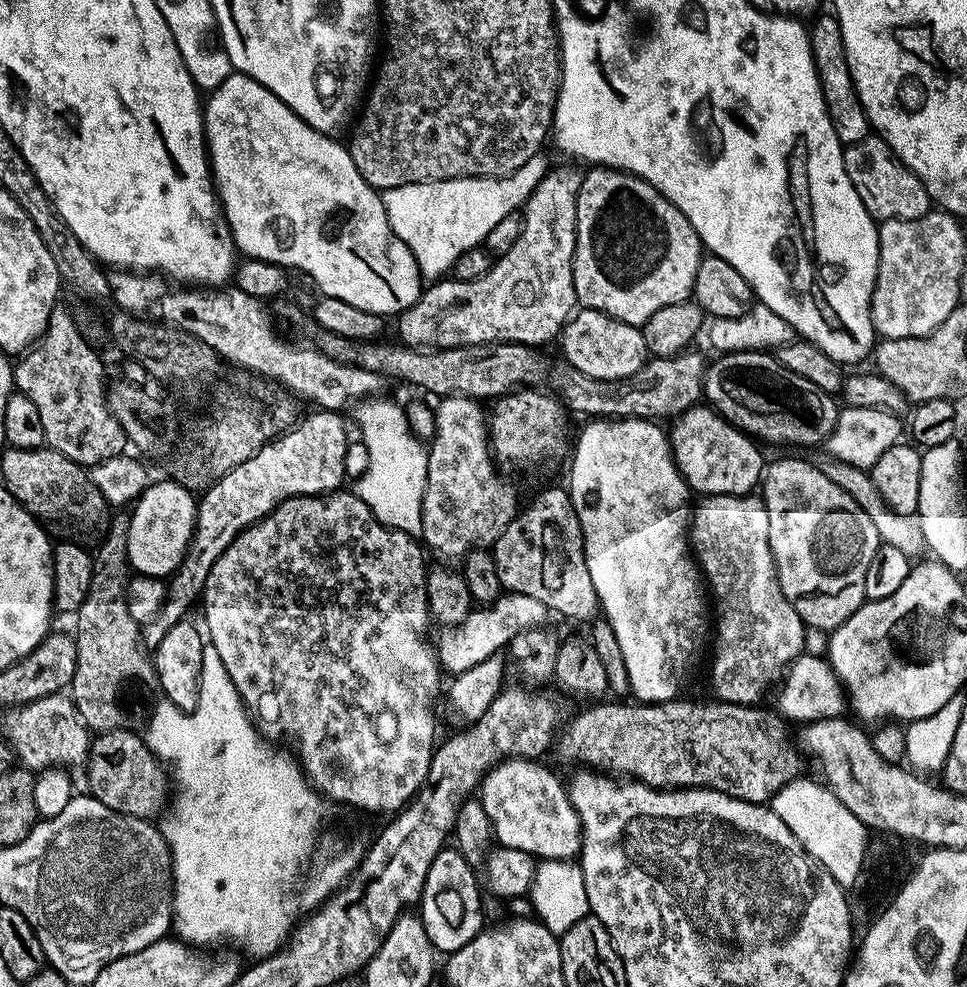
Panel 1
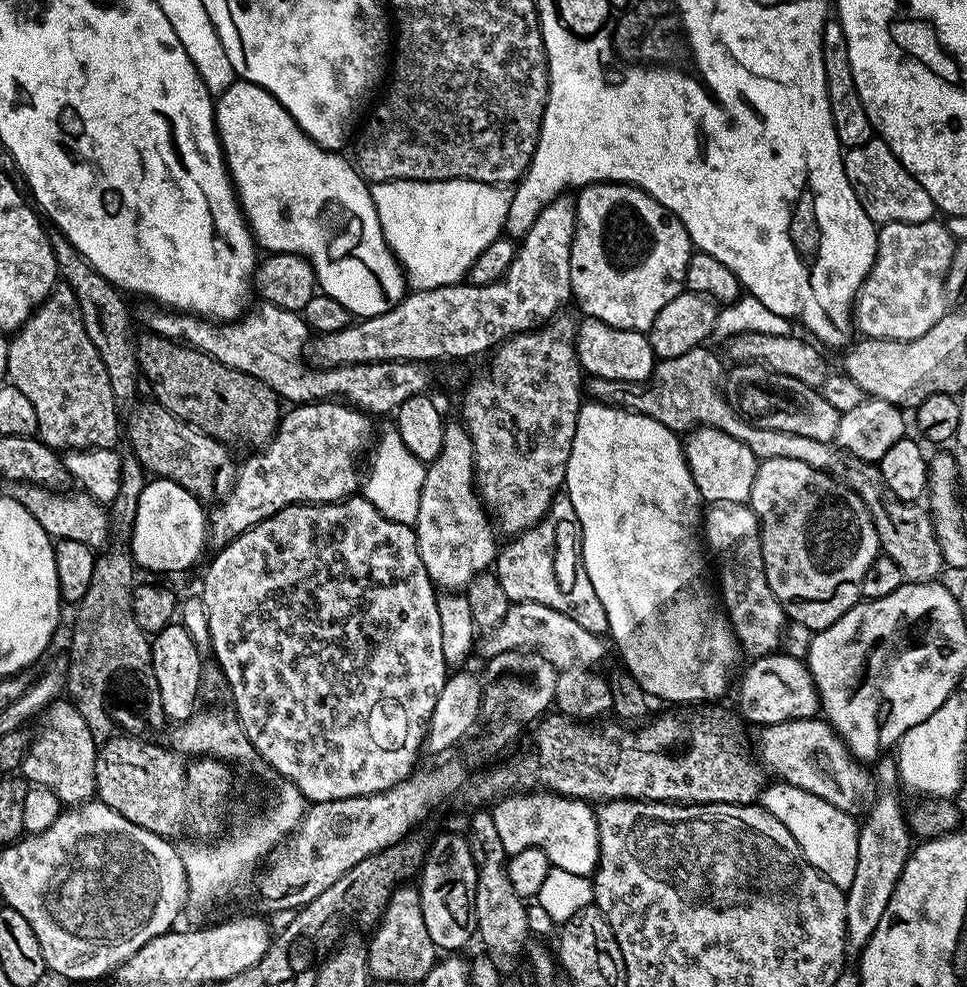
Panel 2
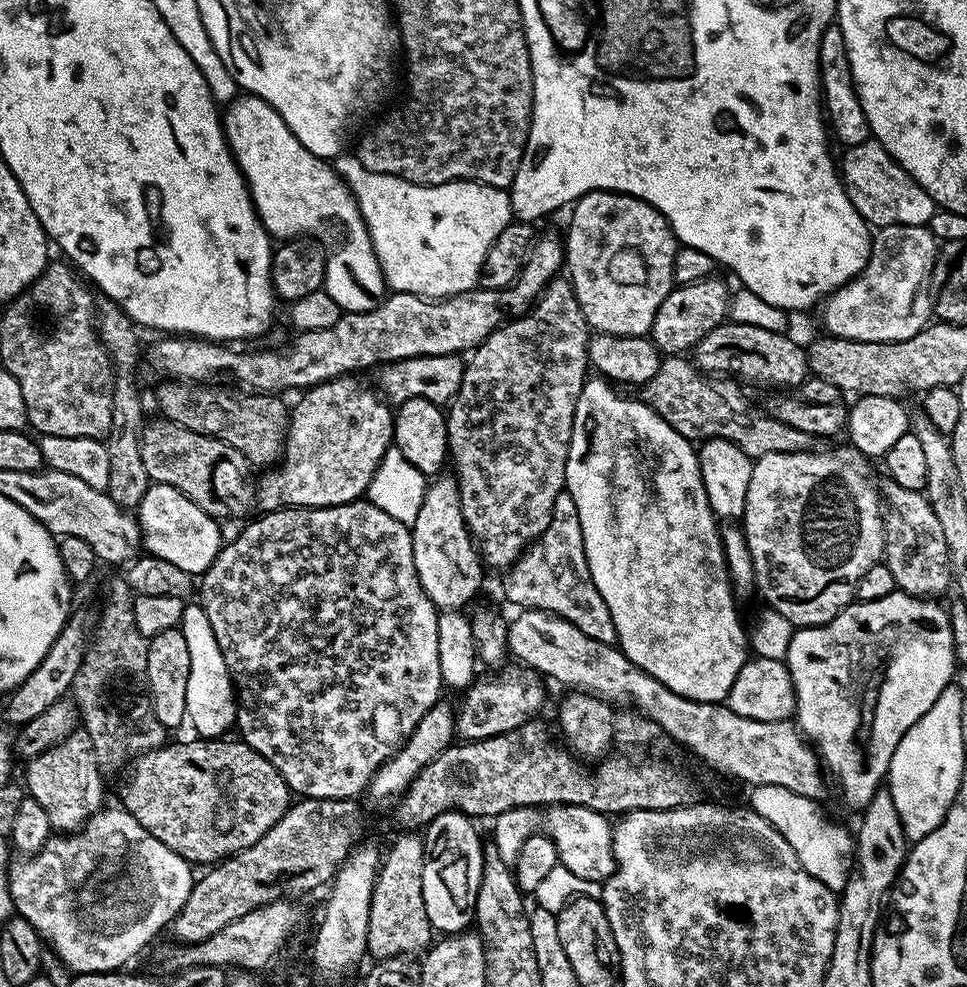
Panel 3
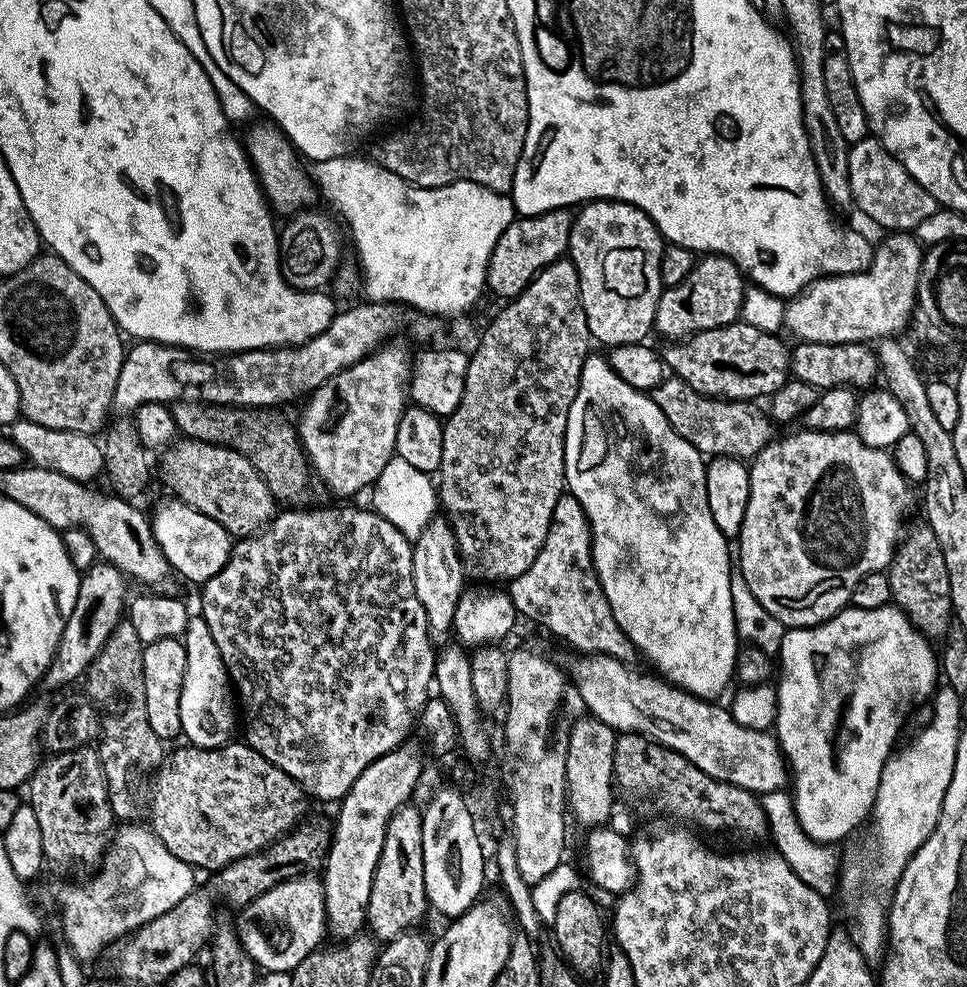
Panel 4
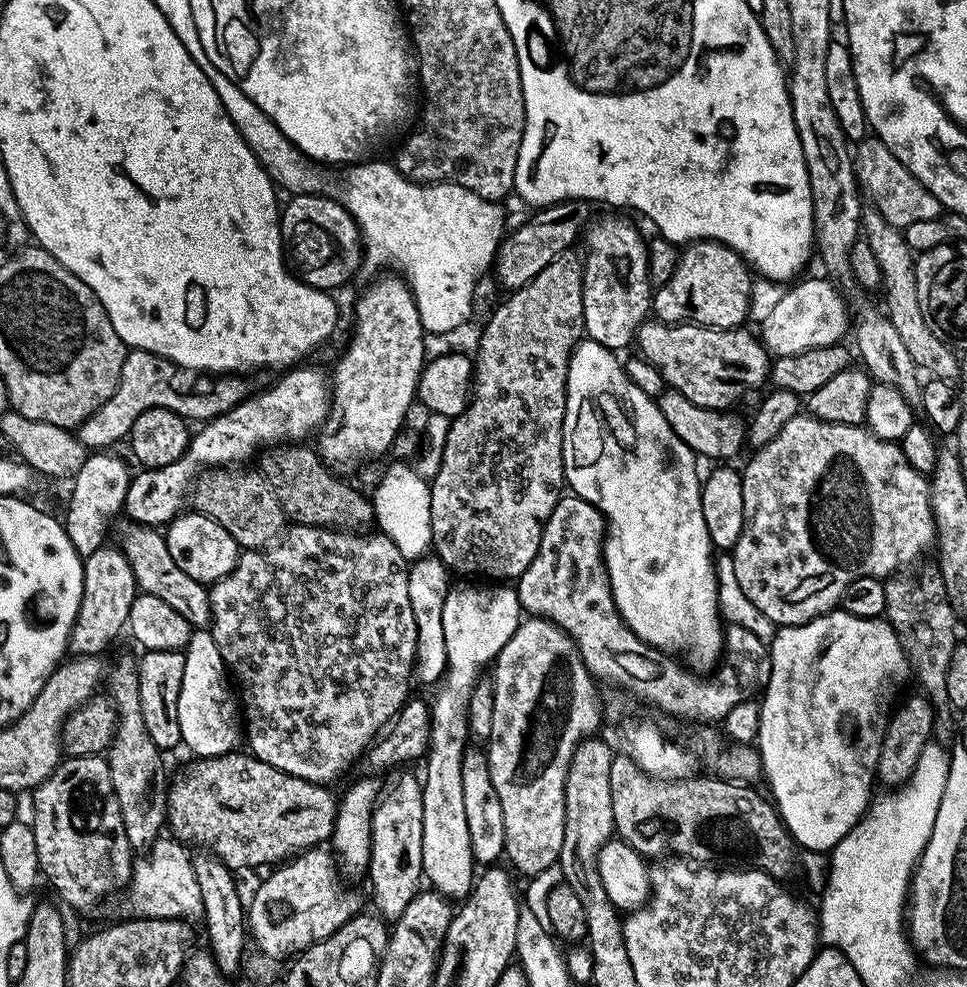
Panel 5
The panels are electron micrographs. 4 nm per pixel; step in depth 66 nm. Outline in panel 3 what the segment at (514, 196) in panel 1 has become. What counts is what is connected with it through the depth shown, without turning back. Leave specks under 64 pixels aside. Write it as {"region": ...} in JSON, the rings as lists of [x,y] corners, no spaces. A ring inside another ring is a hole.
{"region":[[[341,154],[335,157],[334,167],[336,173],[343,178],[348,189],[351,190],[353,198],[356,199],[356,204],[360,208],[360,213],[366,222],[368,233],[372,239],[374,254],[378,258],[380,268],[384,271],[385,285],[392,292],[405,292],[415,296],[425,296],[427,300],[445,300],[447,296],[457,296],[463,292],[472,291],[473,288],[479,285],[482,262],[486,258],[486,250],[490,250],[490,242],[494,242],[494,238],[498,238],[498,234],[502,234],[502,230],[506,230],[506,226],[513,223],[514,220],[512,215],[512,197],[502,188],[476,184],[472,180],[455,180],[445,184],[415,184],[414,182],[406,182],[400,176],[374,174],[374,170],[366,170],[355,154]]]}

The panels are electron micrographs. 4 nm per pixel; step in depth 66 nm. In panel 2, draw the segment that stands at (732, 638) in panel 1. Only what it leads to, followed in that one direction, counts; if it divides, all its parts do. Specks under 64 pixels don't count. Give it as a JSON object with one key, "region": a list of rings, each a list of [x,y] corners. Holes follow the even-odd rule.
{"region":[[[713,503],[709,508],[712,509],[709,512],[707,509],[702,516],[702,536],[714,561],[718,595],[728,613],[736,643],[752,658],[775,653],[786,632],[786,617],[778,598],[774,598],[774,590],[770,590],[770,582],[766,582],[758,518],[748,504]]]}

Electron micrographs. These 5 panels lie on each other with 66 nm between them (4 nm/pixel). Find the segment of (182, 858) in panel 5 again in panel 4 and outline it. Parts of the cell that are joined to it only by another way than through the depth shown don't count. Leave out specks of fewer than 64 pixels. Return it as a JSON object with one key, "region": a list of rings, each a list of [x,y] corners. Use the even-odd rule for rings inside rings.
{"region":[[[128,822],[115,829],[106,855],[95,872],[96,876],[90,877],[85,884],[64,884],[56,892],[56,900],[60,903],[60,920],[64,923],[64,940],[80,960],[92,960],[102,955],[104,948],[111,949],[117,942],[146,926],[146,922],[158,918],[158,914],[166,914],[166,910],[178,906],[186,894],[194,891],[194,869],[174,858],[174,854],[170,854],[170,850],[166,850],[166,846],[162,846],[159,838],[152,833],[151,827],[136,822]]]}

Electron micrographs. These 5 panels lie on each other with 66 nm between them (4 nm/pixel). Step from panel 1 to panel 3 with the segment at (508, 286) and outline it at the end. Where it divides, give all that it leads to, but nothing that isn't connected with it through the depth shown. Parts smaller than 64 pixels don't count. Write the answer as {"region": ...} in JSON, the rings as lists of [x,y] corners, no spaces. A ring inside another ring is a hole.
{"region":[[[544,236],[535,241],[528,259],[520,267],[520,273],[510,288],[503,290],[486,290],[479,286],[470,292],[463,292],[457,296],[447,296],[445,300],[427,300],[425,296],[415,296],[405,292],[392,292],[387,298],[380,301],[374,310],[365,312],[344,312],[338,322],[326,326],[322,330],[300,332],[297,340],[285,352],[231,352],[231,347],[220,342],[202,340],[199,338],[181,338],[172,334],[167,338],[156,338],[152,345],[146,348],[146,364],[156,378],[167,378],[172,382],[187,382],[192,386],[204,386],[209,382],[216,382],[219,376],[229,376],[233,385],[250,392],[270,392],[284,394],[287,388],[307,390],[316,384],[325,384],[327,380],[337,380],[339,376],[360,374],[363,368],[375,369],[382,364],[395,364],[398,360],[414,358],[415,356],[437,356],[438,354],[467,353],[477,348],[495,328],[502,323],[500,304],[513,317],[524,315],[536,302],[536,297],[543,292],[544,287],[561,275],[566,264],[566,244],[556,236]]]}

